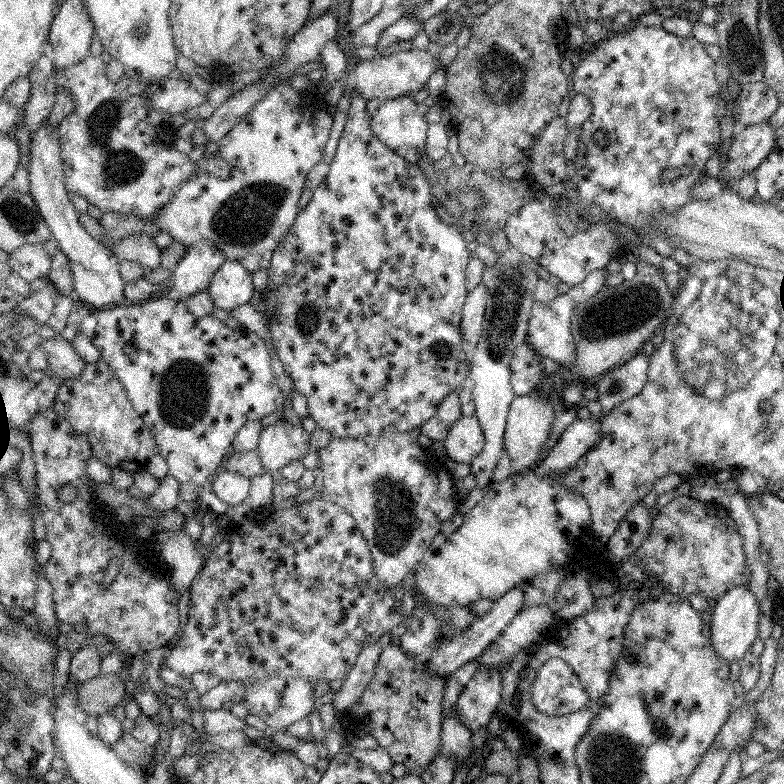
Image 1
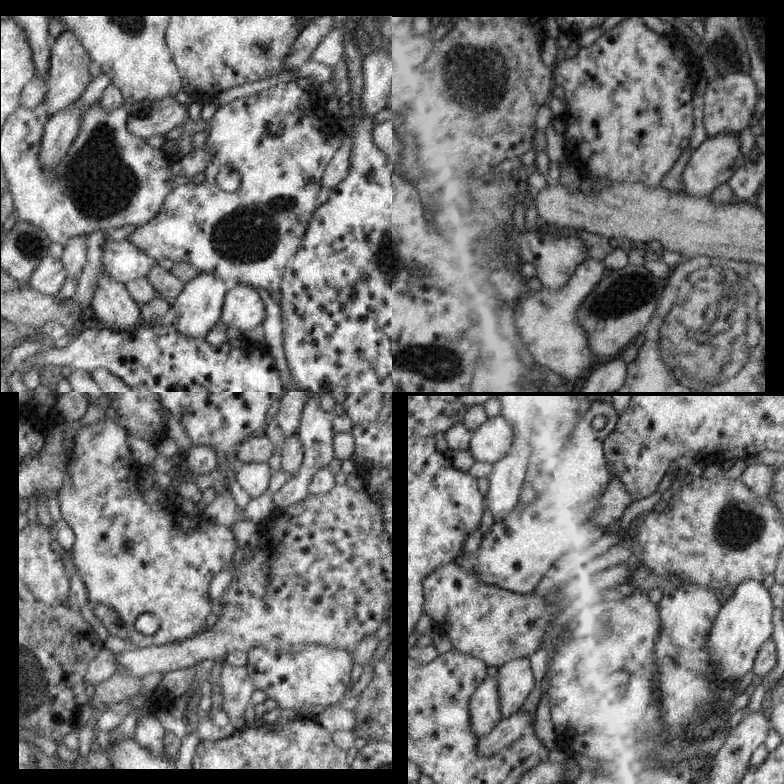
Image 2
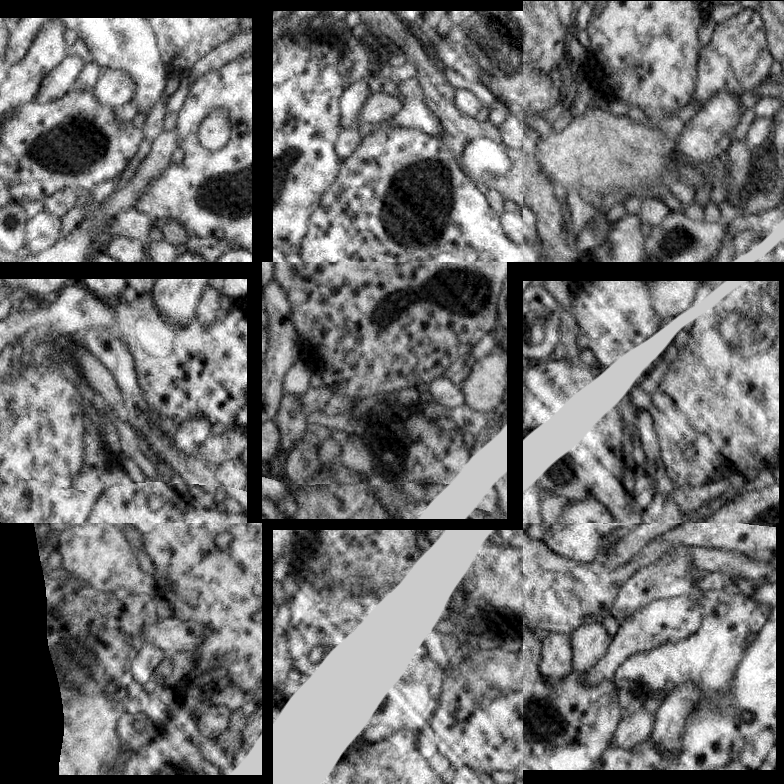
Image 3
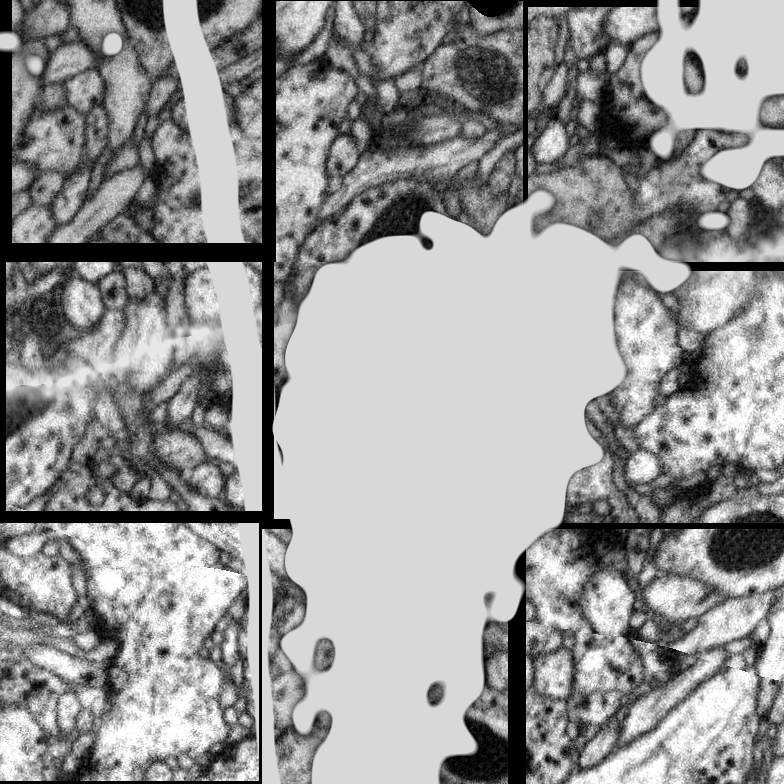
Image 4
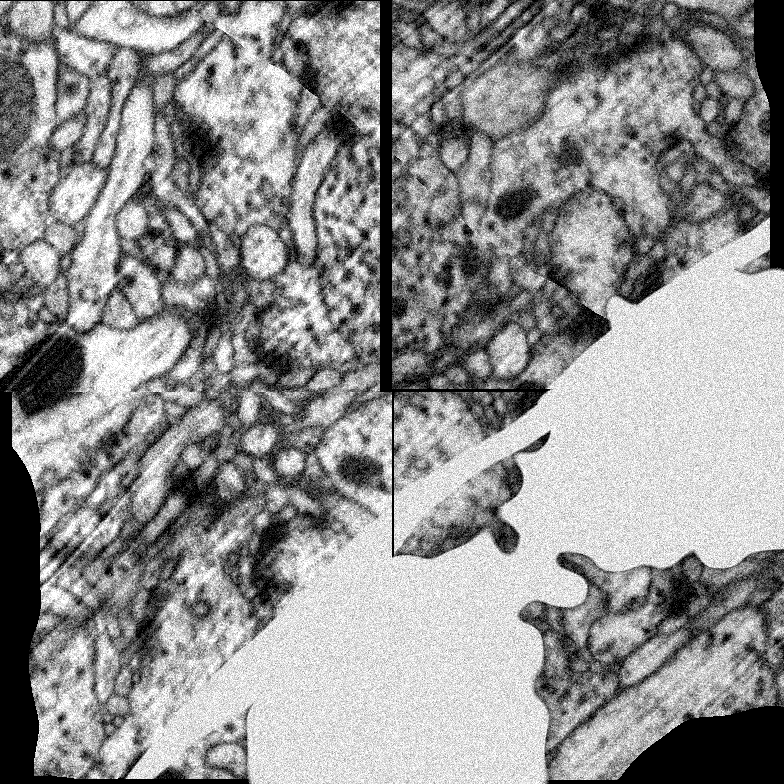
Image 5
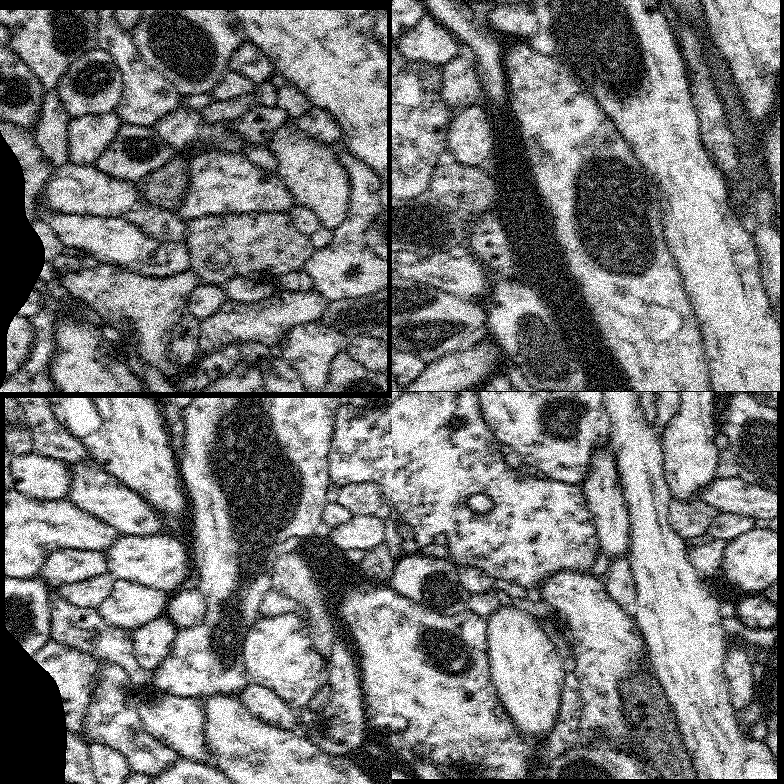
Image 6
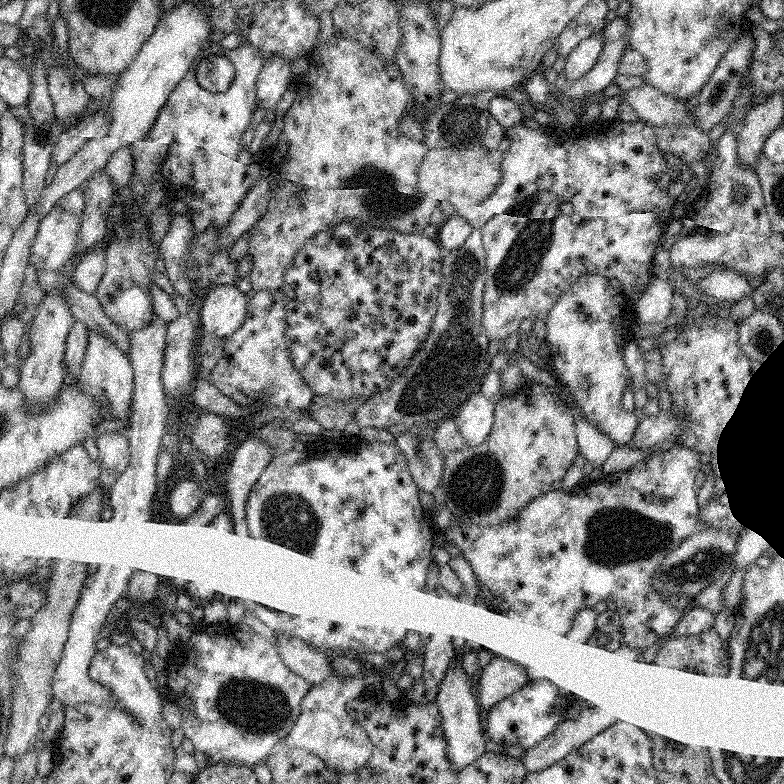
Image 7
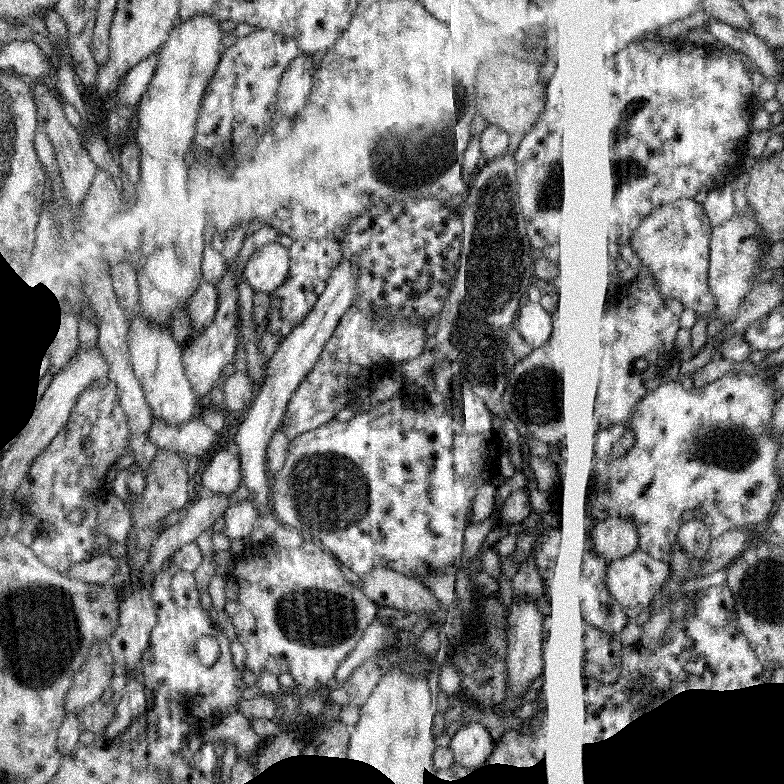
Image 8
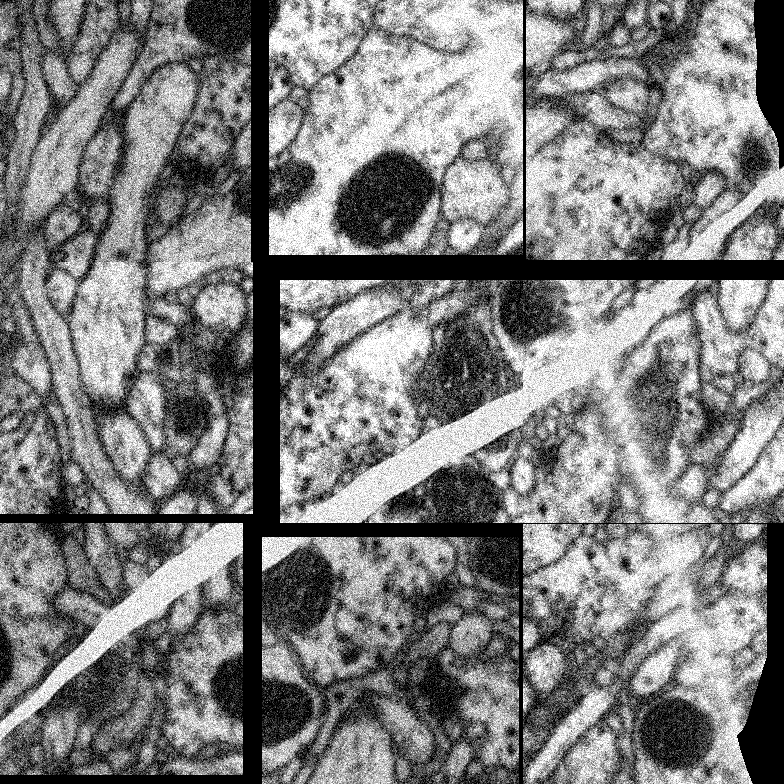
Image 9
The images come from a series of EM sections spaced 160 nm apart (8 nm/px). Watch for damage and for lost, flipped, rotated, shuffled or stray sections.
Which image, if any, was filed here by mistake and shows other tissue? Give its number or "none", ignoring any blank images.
6

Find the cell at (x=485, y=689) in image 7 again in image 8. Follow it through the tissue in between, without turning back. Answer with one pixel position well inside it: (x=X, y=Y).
(x=615, y=538)

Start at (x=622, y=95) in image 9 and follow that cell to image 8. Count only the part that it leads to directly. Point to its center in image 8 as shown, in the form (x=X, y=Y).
(x=718, y=6)

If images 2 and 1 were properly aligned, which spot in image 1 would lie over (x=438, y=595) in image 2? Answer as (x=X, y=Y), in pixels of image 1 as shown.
(x=415, y=594)

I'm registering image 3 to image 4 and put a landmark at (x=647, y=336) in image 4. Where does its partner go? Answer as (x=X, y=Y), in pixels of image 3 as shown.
(x=646, y=307)

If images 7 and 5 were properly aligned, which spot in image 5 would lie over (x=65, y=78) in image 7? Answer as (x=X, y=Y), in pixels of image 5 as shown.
(x=119, y=37)

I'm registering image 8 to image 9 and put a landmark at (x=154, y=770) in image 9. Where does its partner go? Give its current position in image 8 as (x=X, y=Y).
(x=232, y=714)

